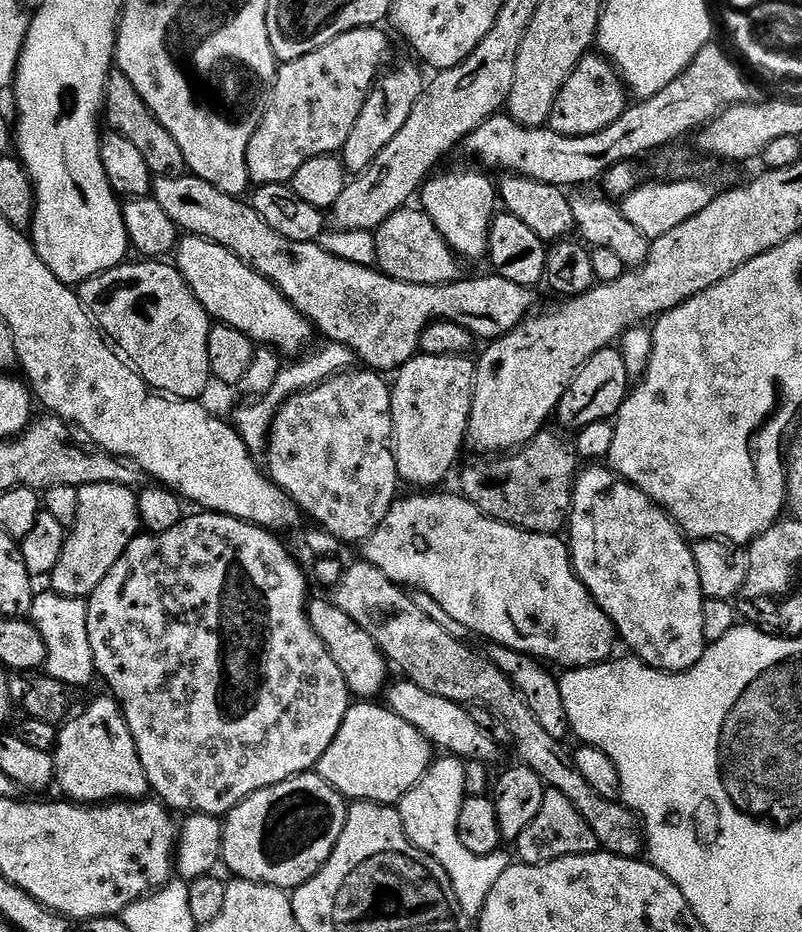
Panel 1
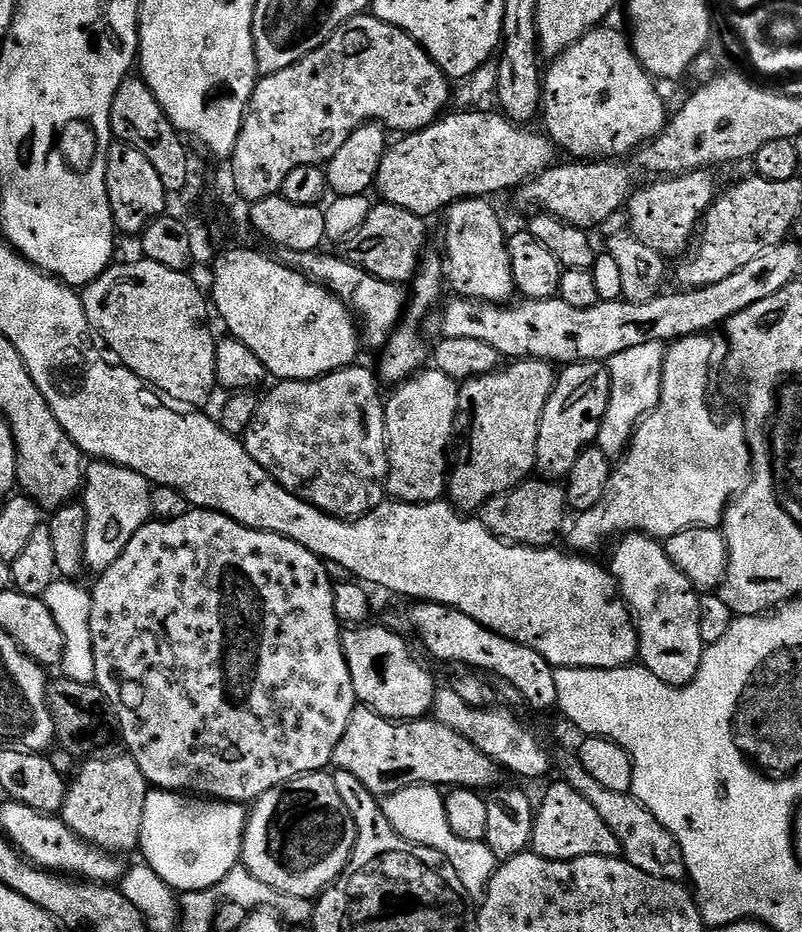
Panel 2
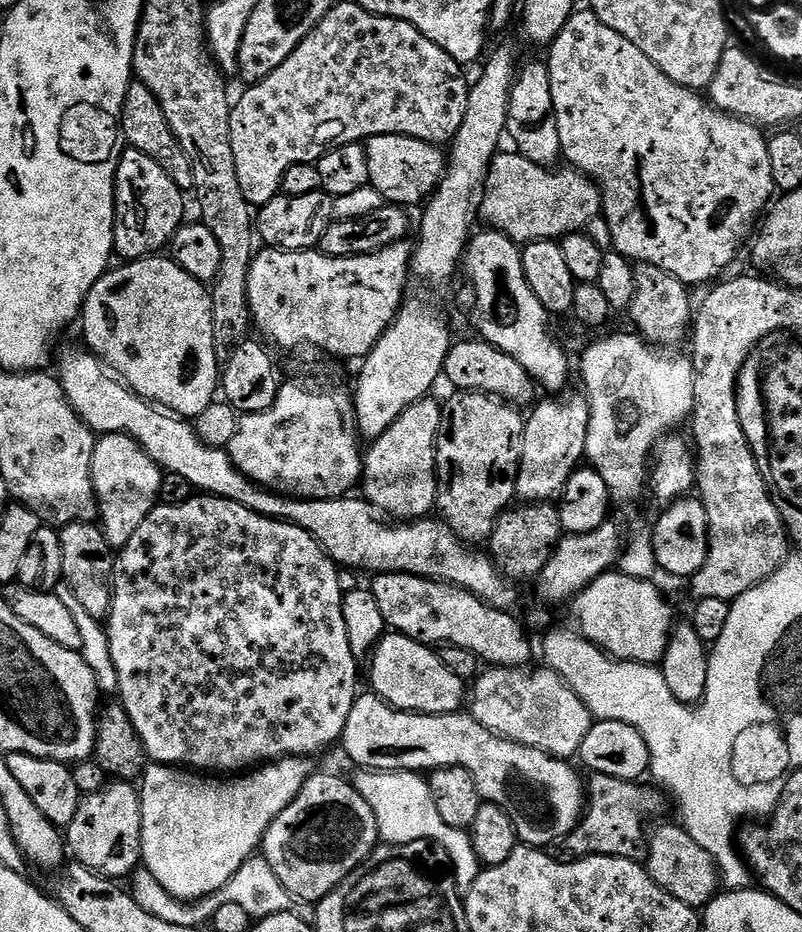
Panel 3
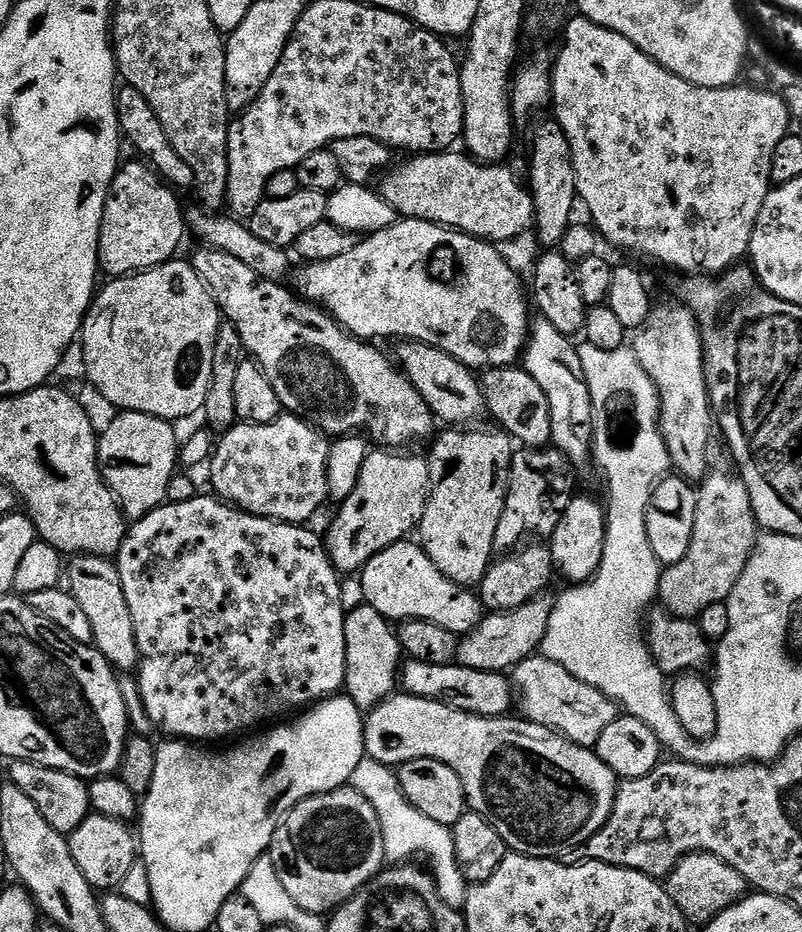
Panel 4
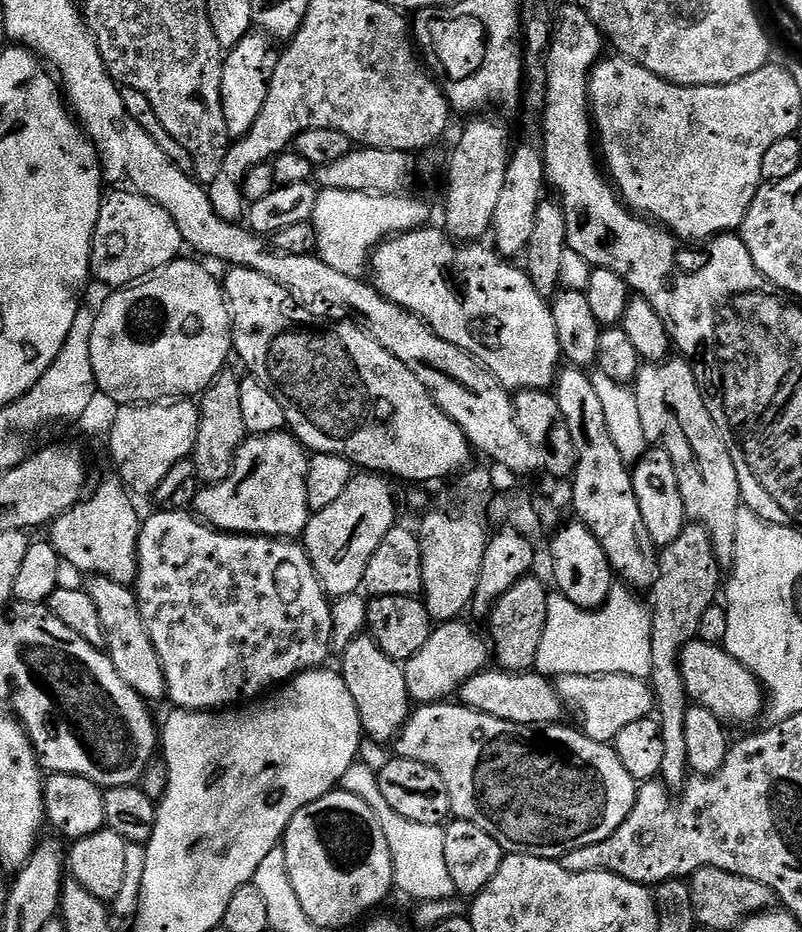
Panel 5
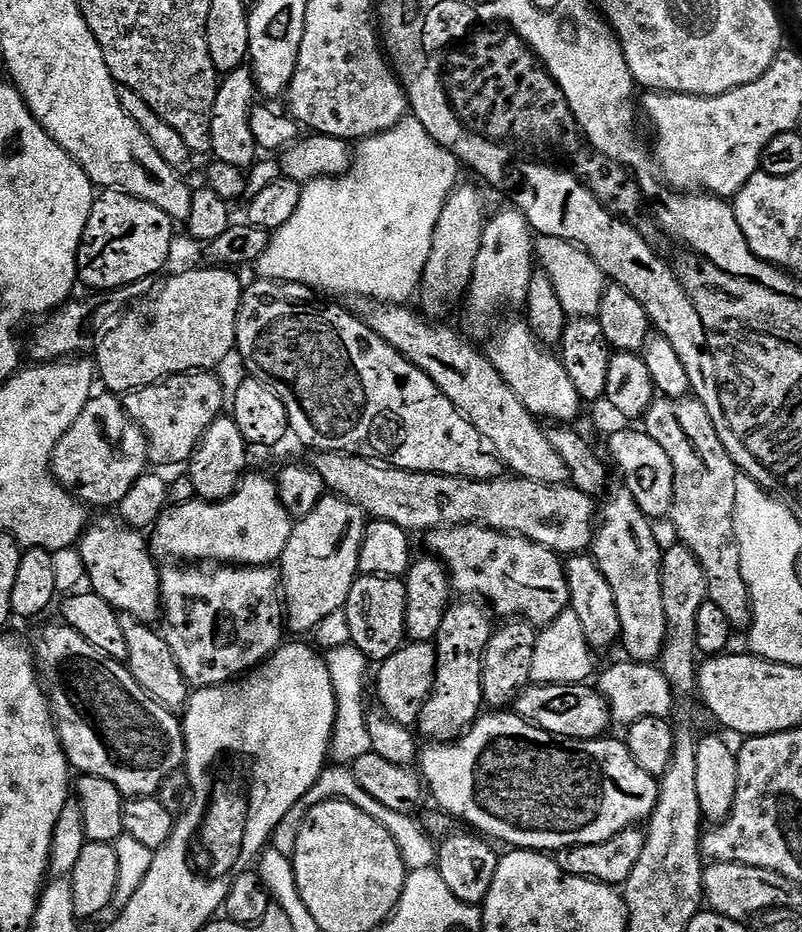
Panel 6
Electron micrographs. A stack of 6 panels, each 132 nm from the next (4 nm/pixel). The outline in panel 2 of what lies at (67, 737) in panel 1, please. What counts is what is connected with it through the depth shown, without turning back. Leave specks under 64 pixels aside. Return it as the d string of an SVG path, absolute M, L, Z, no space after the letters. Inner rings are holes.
M121 754L92 759L85 759L71 777L64 799L62 819L86 843L107 852L124 854L124 851L135 849L140 843L142 810L146 810L149 782L142 770L138 770L138 762L134 762L132 756Z

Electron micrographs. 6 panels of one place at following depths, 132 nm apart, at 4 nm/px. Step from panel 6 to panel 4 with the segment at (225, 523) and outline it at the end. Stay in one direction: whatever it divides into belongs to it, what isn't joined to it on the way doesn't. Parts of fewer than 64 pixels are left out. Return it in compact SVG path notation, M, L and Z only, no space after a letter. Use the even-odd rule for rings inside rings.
M281 414L274 422L266 422L265 424L246 424L237 422L219 437L218 443L215 445L212 459L210 461L210 469L212 468L212 488L219 499L229 503L234 508L240 508L244 512L249 512L255 516L265 516L271 520L279 520L281 524L299 524L301 526L309 523L308 519L319 510L323 504L329 503L328 498L328 449L330 447L329 437L323 432L312 427L307 420L300 419L299 416L291 414Z

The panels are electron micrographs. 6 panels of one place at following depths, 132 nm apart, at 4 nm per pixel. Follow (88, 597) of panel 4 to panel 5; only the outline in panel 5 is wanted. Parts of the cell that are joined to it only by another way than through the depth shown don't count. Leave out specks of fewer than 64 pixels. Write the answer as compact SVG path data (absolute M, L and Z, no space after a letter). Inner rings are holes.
M88 576L86 582L86 590L90 598L94 598L94 606L98 606L98 618L102 618L102 630L106 634L104 648L110 662L114 662L114 670L118 670L118 678L122 678L122 682L126 682L126 686L145 702L163 701L168 695L168 687L162 658L158 658L146 622L142 622L142 610L138 610L135 591L129 585L113 582L105 576Z

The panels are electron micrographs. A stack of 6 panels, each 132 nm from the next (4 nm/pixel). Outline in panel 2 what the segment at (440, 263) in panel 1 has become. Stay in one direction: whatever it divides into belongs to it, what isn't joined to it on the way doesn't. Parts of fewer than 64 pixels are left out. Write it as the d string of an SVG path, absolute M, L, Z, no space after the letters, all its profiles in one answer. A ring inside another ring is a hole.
M377 203L370 214L366 214L366 222L348 237L346 259L380 280L407 285L415 277L426 252L424 243L428 240L428 232L424 224L425 217L410 214L410 210L402 210L402 206Z

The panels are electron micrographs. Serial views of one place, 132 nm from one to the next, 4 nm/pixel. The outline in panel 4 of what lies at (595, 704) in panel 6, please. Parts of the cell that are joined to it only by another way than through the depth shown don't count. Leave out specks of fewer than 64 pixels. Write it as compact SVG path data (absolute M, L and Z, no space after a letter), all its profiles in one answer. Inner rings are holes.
M409 659L402 668L402 688L409 696L437 700L458 712L469 712L475 716L502 716L514 708L514 689L509 677L503 672L479 672L463 668L459 662L431 664Z

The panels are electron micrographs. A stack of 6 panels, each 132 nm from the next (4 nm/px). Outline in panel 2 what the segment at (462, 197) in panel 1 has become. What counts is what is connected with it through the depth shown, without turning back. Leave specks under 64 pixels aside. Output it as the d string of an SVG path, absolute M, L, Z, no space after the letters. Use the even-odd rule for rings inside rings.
M469 198L457 200L446 210L443 217L446 280L456 296L502 304L513 299L516 283L510 270L508 236L504 232L504 224L488 204L491 203L484 198Z

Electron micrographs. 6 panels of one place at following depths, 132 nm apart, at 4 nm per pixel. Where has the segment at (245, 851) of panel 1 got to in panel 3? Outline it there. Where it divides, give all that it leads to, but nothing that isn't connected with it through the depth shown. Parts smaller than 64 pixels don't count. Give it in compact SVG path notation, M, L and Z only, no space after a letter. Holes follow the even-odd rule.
M317 771L302 786L298 798L274 818L274 822L266 830L262 845L262 854L274 866L274 874L290 890L290 894L297 900L319 902L338 887L343 880L347 880L361 864L367 862L369 856L377 851L380 831L376 828L374 810L366 806L366 798L358 794L358 790L351 783L348 784L340 776L327 776Z

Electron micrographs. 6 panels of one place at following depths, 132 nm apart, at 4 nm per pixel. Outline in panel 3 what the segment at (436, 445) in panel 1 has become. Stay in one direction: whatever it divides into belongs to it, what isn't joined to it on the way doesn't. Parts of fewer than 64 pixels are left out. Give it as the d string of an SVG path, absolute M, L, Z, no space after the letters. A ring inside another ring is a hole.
M432 399L414 402L382 438L371 441L372 449L369 452L367 449L364 456L363 499L377 513L396 522L425 519L436 506L436 439L440 433L442 404L439 399Z

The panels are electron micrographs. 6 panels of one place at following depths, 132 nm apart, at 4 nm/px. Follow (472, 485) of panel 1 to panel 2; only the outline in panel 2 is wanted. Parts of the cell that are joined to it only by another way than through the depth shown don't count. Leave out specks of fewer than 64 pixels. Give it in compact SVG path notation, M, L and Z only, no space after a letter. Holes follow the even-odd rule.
M529 478L509 492L492 496L478 512L478 518L486 530L493 532L500 540L506 540L510 544L525 544L528 548L555 545L556 539L559 536L561 539L565 531L568 515L570 516L570 509L565 485L547 478Z

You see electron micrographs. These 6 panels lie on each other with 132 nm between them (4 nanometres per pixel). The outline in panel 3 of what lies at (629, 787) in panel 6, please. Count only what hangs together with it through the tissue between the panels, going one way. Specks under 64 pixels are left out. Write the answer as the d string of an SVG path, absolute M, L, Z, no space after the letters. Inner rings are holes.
M374 694L357 695L354 706L350 710L350 718L346 718L346 730L342 737L342 745L344 744L344 752L357 765L360 770L371 770L374 772L419 772L421 774L431 773L438 768L461 768L466 770L474 778L474 782L480 791L481 801L485 804L493 804L506 812L510 818L510 822L514 824L516 831L516 839L521 845L530 848L539 848L541 850L551 849L551 844L567 841L569 834L578 826L580 817L584 815L586 807L586 784L580 776L571 767L569 761L557 760L555 756L546 754L542 750L534 750L530 746L522 746L518 742L510 742L501 736L493 736L490 730L486 730L486 726L482 726L471 714L465 714L463 711L451 712L450 714L442 714L441 716L424 716L421 712L397 712L395 708L391 708L385 700L379 700Z

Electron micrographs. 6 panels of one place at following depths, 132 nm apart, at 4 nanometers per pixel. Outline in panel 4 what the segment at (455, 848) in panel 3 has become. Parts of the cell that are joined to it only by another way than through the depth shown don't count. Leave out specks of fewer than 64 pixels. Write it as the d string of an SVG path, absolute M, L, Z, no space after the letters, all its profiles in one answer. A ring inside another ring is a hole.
M367 758L358 762L350 786L358 794L362 794L362 798L366 798L370 806L374 806L374 814L378 814L378 822L382 826L385 861L400 866L411 861L408 860L411 856L425 856L428 859L430 875L436 882L436 892L442 898L442 902L457 910L464 909L470 885L462 870L458 870L451 828L442 826L434 822L434 818L426 818L426 814L414 810L406 794L402 794L395 771L387 764Z

